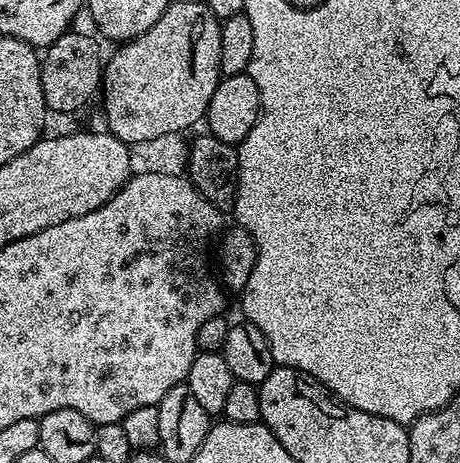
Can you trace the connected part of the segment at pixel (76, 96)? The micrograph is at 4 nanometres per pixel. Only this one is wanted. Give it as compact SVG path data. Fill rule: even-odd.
M69 31L54 39L54 43L43 50L40 63L42 95L46 107L53 114L76 113L95 93L97 96L101 92L102 57L100 61L100 49L96 46L97 38L93 37Z

